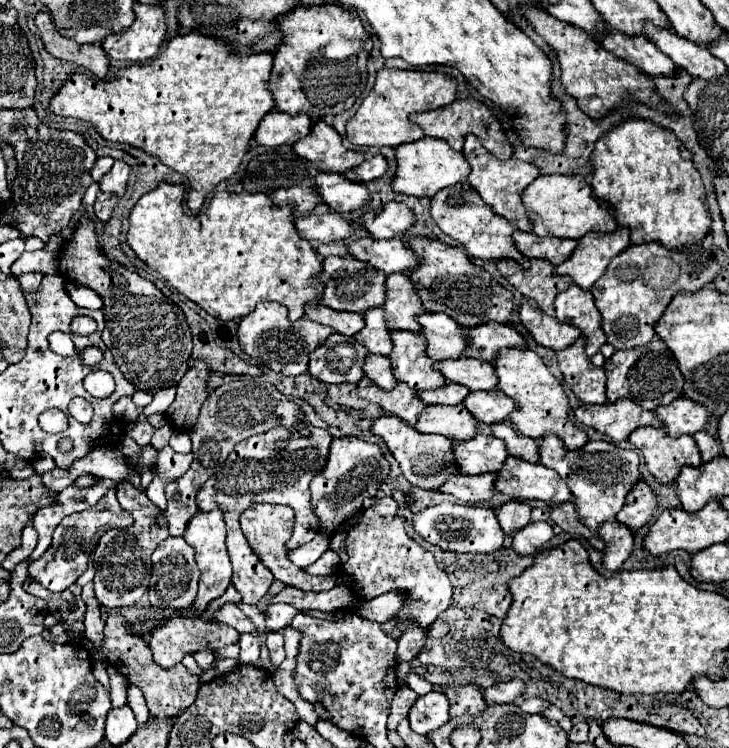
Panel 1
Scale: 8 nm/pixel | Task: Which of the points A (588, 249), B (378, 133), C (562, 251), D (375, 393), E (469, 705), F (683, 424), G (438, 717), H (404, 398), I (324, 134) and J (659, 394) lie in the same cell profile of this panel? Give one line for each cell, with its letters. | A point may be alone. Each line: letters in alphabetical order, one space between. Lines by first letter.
A
B
C
D H
E
F
G
I
J

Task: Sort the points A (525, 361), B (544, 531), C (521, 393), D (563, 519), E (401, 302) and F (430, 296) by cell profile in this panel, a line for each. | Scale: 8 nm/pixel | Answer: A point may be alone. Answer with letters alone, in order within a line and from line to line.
A C
B
D
E
F

